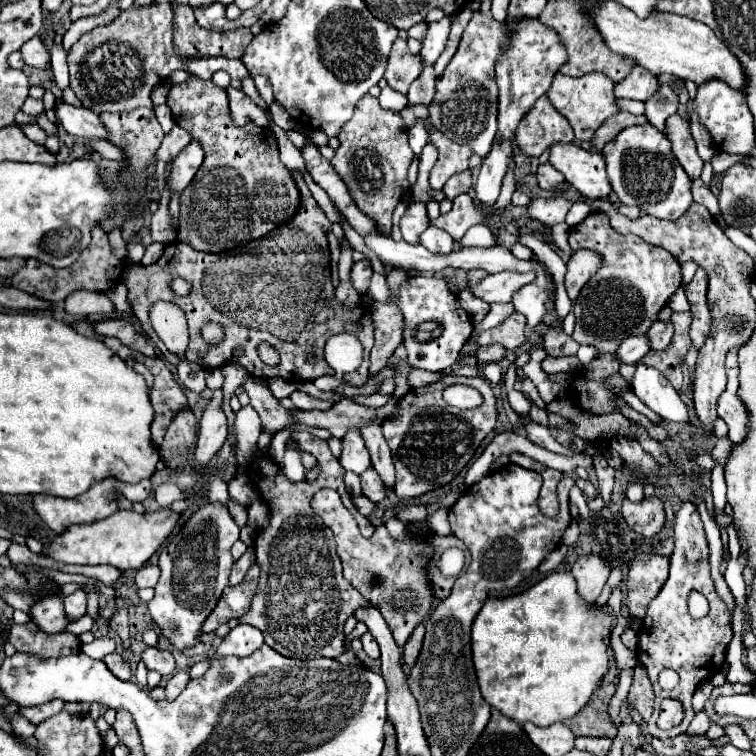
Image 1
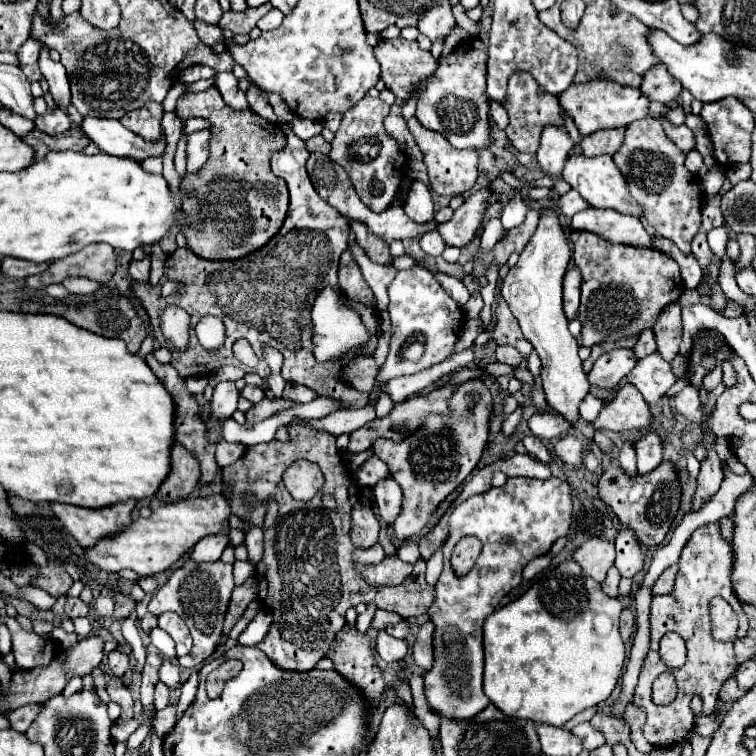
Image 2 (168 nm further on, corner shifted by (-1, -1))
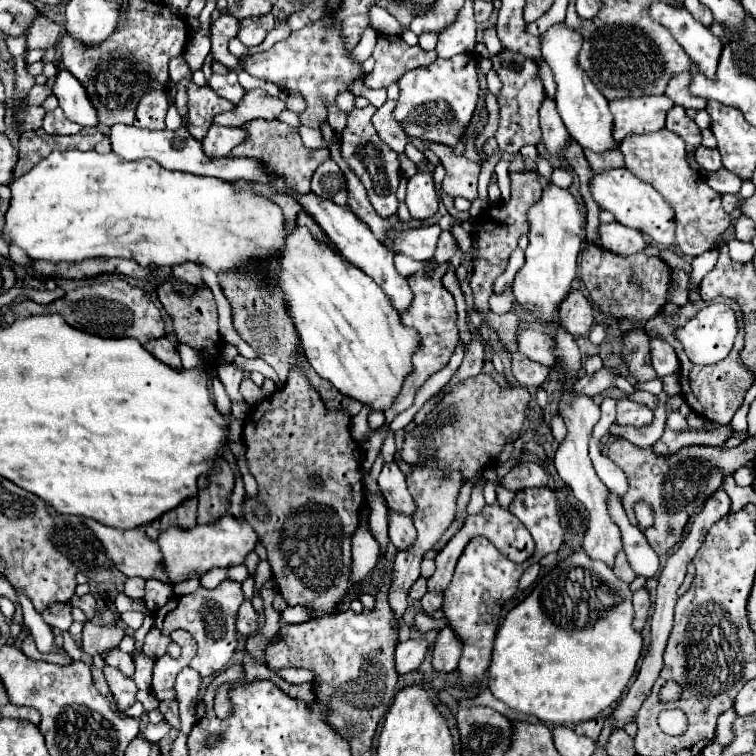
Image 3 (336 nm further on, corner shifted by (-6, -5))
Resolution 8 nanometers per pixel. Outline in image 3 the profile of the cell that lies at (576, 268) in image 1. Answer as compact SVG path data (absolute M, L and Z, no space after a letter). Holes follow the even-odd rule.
M580 290L570 292L566 296L566 302L562 302L560 318L562 318L562 324L566 326L566 330L572 336L584 336L584 334L588 334L590 326L594 322L590 300Z

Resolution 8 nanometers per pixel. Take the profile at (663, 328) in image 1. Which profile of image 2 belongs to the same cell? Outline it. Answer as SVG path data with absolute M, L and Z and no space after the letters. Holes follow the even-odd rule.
M647 330L647 332L641 334L641 338L637 340L637 344L633 346L633 352L635 352L635 356L641 360L641 358L645 358L647 354L653 354L655 348L657 348L657 344L655 344L655 334L653 334L651 330Z

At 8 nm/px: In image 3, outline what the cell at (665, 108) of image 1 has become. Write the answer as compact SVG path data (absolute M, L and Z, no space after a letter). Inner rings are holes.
M698 146L698 148L694 150L694 158L696 158L696 162L698 162L698 166L700 166L702 170L718 170L718 168L722 168L720 154L718 154L716 148L710 150L710 148Z

